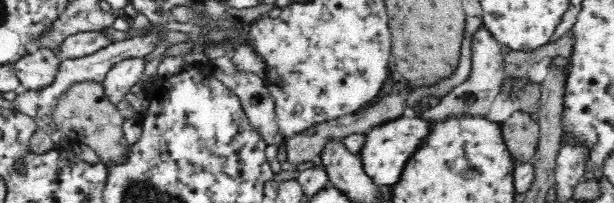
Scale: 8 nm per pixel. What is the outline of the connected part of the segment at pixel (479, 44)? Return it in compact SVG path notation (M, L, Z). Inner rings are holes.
M482 26L473 33L471 69L466 80L458 86L452 87L440 98L438 105L428 110L420 111L416 116L431 121L448 120L448 118L486 118L492 110L492 102L496 102L498 94L502 94L505 81L508 80L505 71L505 60L502 47L499 42L493 39L492 34Z

